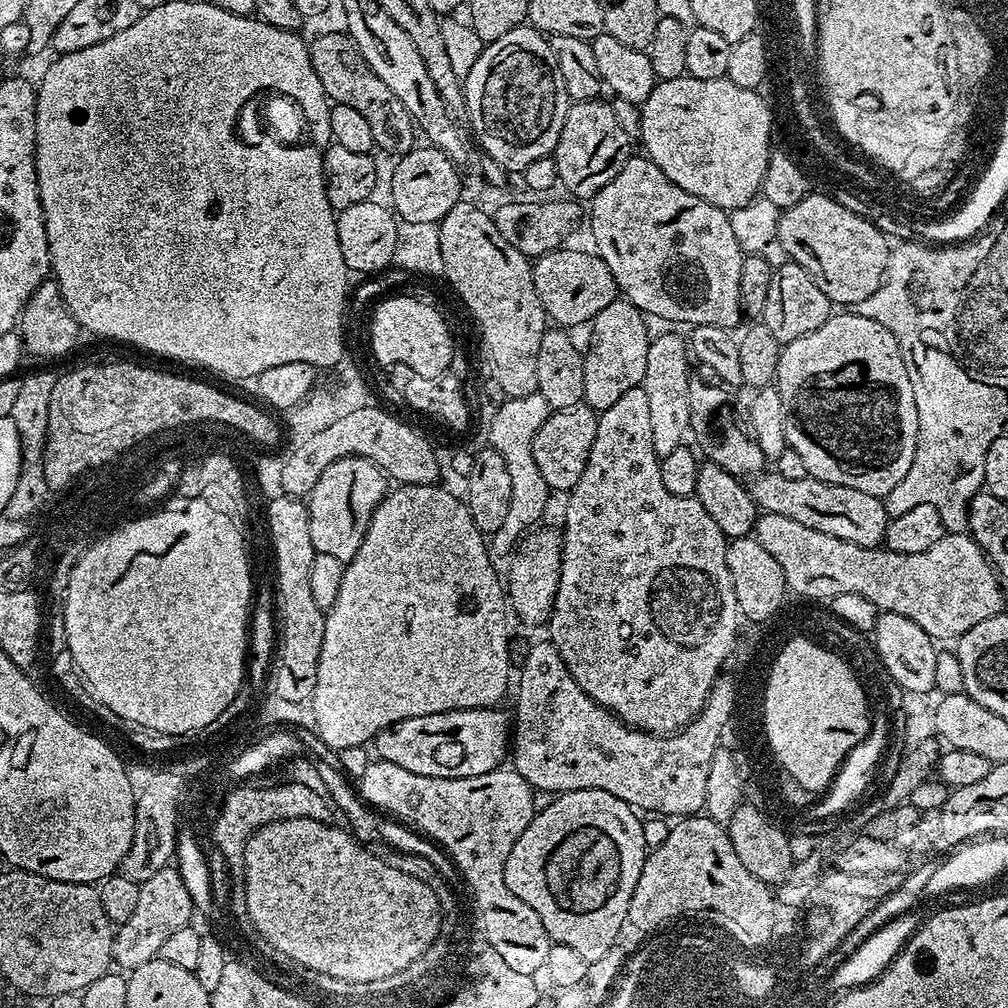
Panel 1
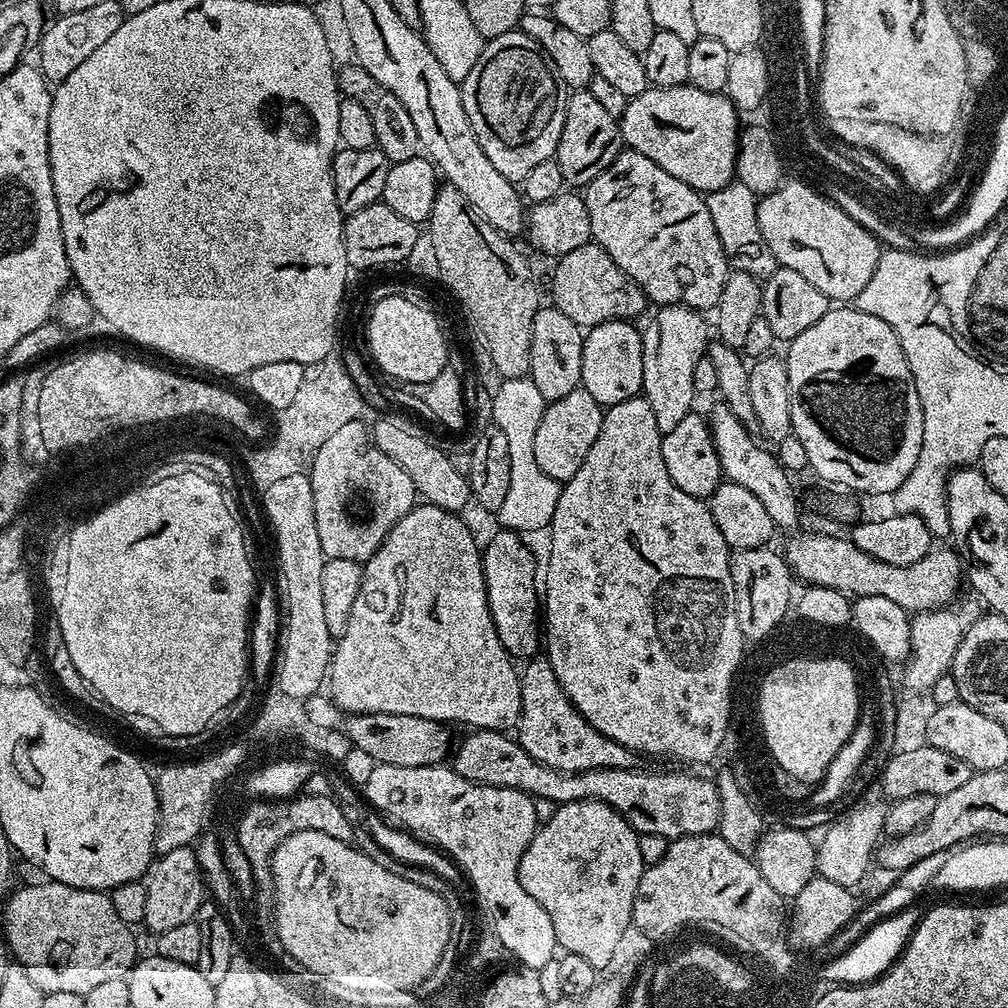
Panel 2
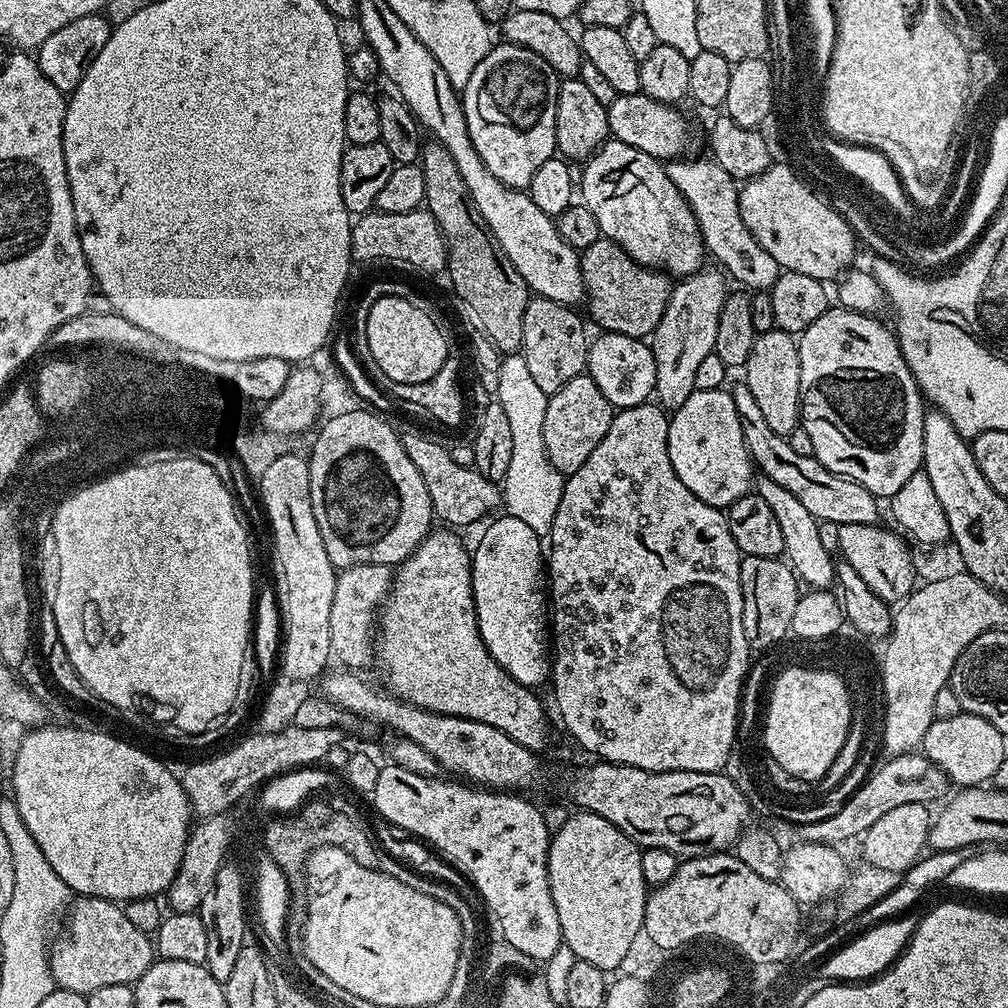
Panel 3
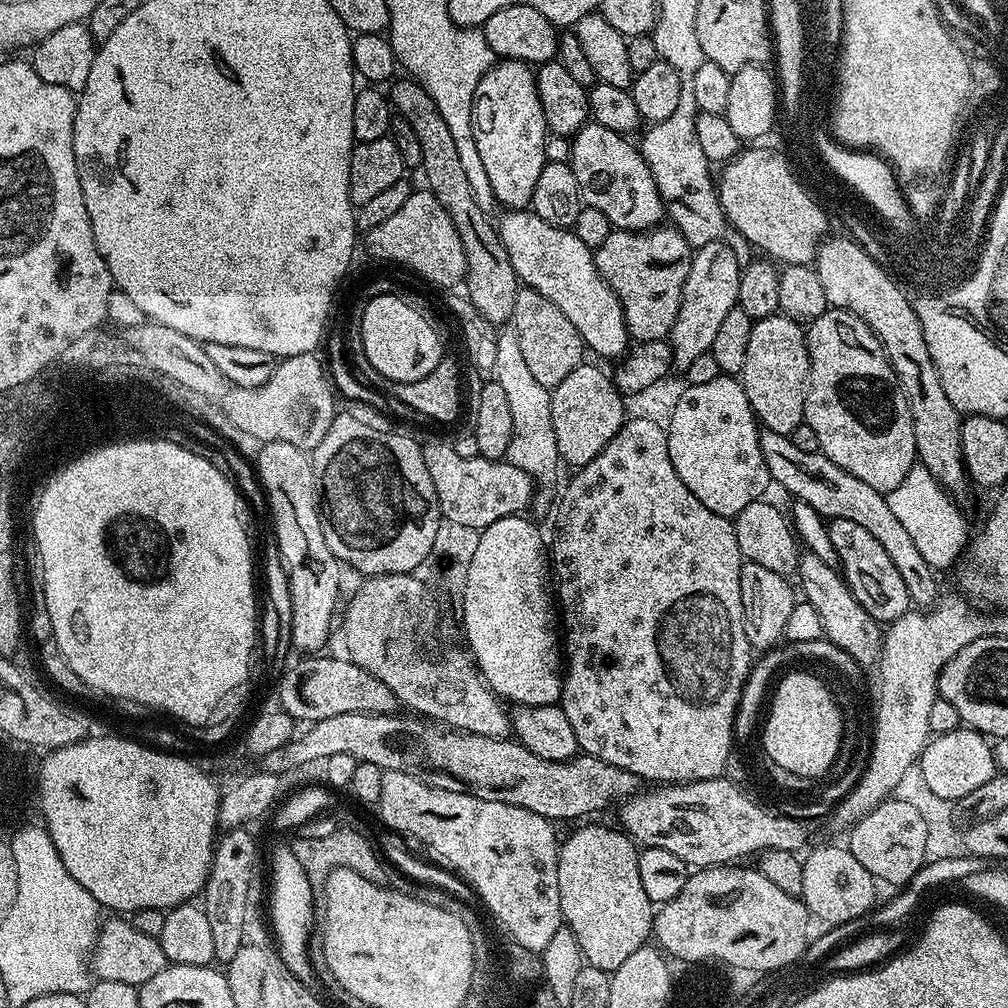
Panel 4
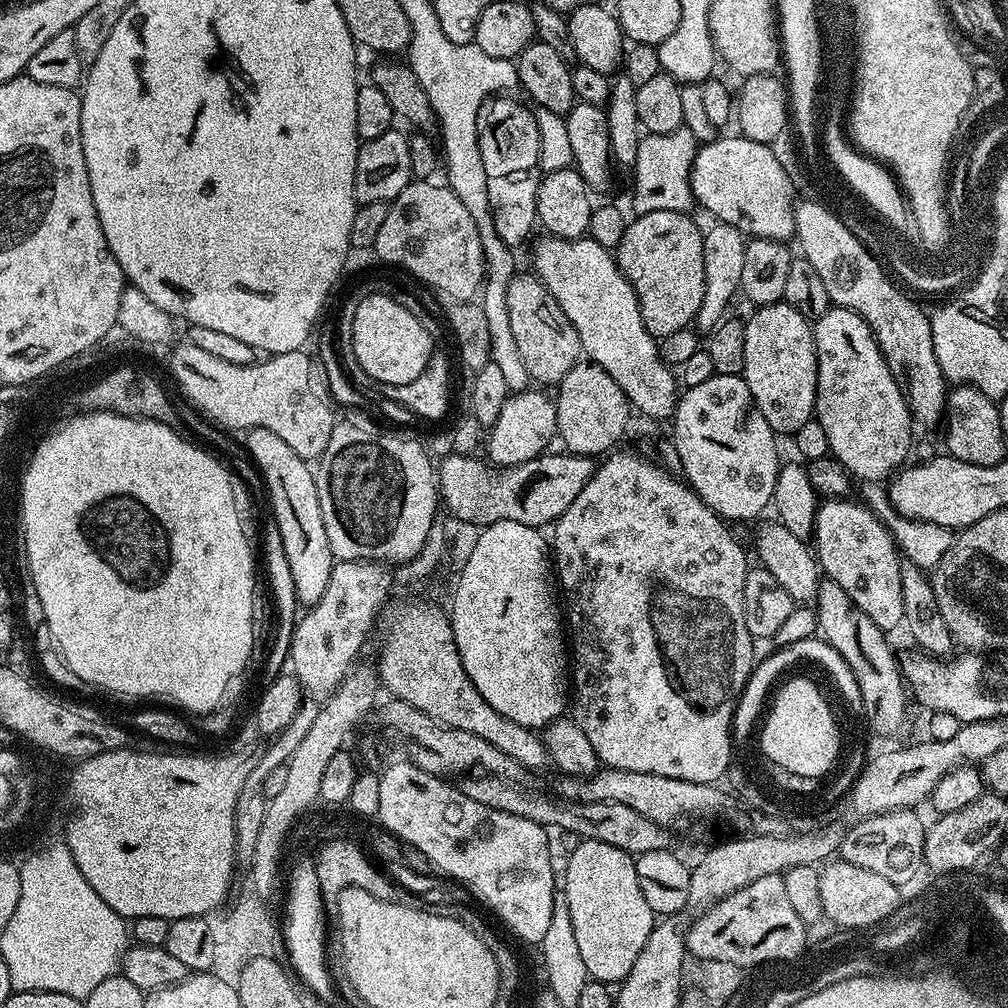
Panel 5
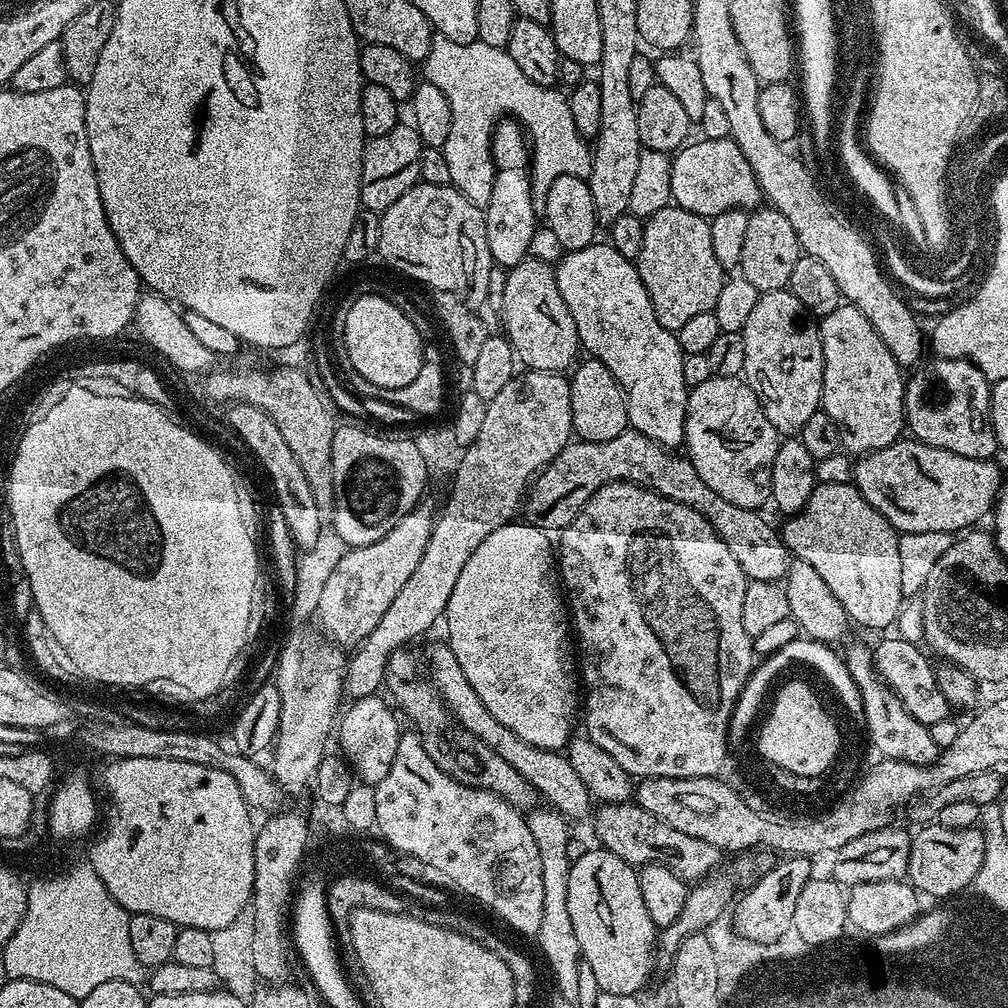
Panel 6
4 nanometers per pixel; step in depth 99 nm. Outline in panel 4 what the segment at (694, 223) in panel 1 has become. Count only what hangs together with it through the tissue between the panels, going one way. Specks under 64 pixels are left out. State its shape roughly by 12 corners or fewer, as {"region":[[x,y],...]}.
{"region":[[606,126],[571,137],[580,199],[613,229],[665,219],[643,151]]}

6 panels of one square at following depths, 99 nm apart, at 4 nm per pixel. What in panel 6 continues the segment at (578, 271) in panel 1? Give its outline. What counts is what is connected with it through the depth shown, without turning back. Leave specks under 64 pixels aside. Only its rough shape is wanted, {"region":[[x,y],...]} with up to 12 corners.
{"region":[[647,217],[634,263],[658,322],[713,311],[726,272],[709,217]]}

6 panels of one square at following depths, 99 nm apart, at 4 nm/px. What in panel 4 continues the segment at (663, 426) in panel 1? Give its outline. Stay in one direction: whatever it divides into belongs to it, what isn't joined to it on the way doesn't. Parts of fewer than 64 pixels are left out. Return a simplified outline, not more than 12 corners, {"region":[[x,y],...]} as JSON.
{"region":[[727,239],[695,249],[670,343],[686,370],[737,307]]}

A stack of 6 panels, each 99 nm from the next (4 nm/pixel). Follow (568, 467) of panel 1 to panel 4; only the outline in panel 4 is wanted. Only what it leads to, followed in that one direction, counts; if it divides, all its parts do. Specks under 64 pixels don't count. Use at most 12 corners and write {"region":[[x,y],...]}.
{"region":[[580,364],[552,393],[554,439],[572,470],[618,434],[625,397]]}

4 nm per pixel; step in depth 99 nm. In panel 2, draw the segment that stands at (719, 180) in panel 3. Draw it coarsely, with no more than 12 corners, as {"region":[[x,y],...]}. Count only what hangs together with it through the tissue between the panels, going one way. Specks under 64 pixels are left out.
{"region":[[733,182],[707,193],[714,230],[737,272],[778,265],[758,226],[758,197]]}

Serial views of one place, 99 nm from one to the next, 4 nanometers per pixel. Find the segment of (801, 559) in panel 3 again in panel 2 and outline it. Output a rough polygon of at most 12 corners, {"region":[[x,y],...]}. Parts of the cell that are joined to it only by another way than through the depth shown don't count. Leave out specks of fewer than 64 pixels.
{"region":[[723,402],[707,413],[721,473],[799,529],[793,477]]}

